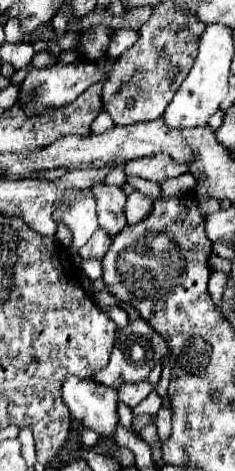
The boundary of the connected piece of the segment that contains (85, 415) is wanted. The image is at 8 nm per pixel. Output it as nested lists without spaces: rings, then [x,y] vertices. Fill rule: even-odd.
[[[68,378],[62,386],[64,404],[72,416],[88,430],[94,430],[104,442],[112,442],[118,426],[118,390],[98,386],[94,380]]]

